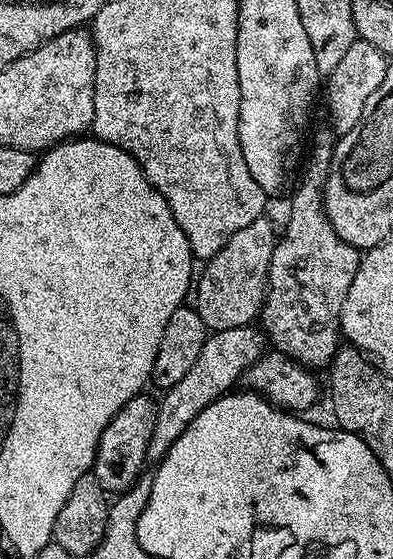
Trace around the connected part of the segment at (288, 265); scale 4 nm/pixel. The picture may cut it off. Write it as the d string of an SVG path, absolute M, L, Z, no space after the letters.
M325 128L316 134L312 142L312 151L307 151L306 165L303 167L304 179L296 191L293 189L292 207L288 210L288 223L279 235L274 256L270 260L268 273L268 295L264 297L264 307L260 310L258 319L264 337L270 343L271 349L277 354L285 354L299 366L308 367L309 371L320 372L320 369L331 367L332 358L342 342L340 332L340 313L346 300L346 292L350 292L350 284L354 284L354 276L360 267L361 251L346 244L342 236L332 228L332 221L324 210L324 181L328 178L328 169L332 167L332 147L334 134Z

